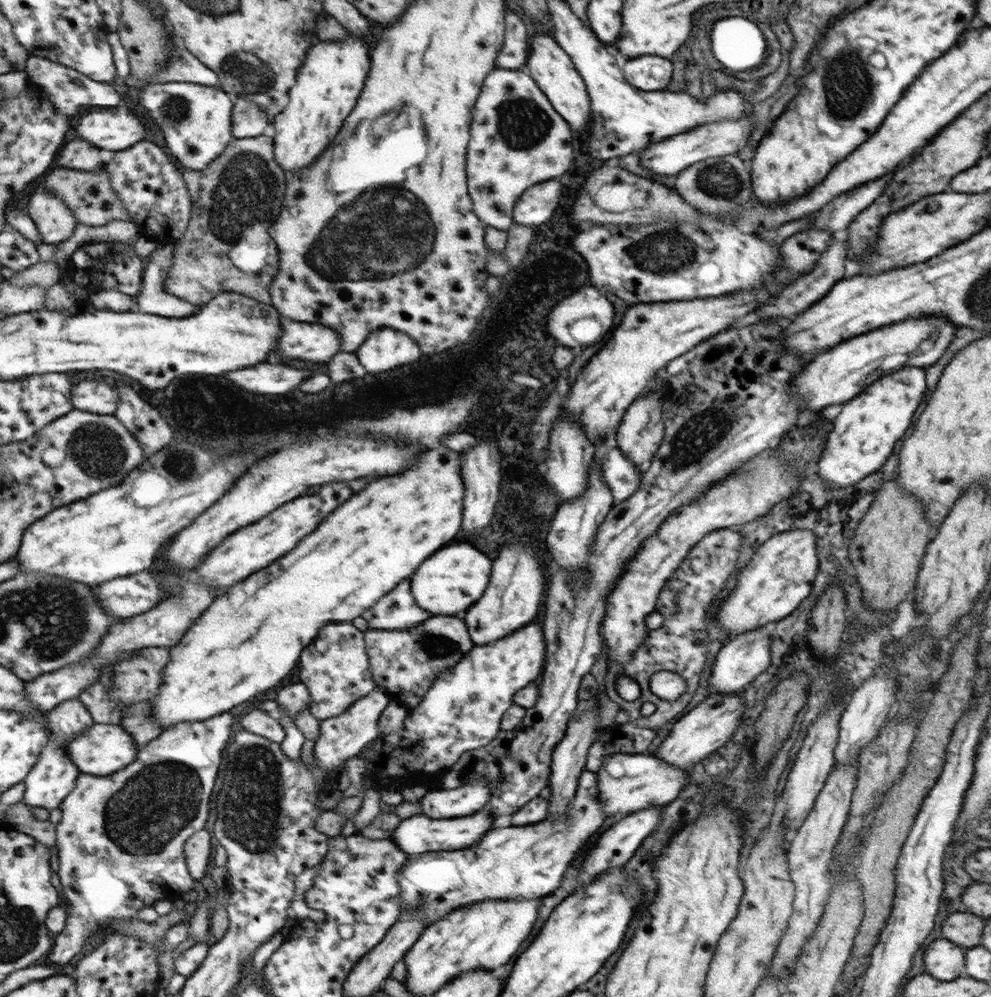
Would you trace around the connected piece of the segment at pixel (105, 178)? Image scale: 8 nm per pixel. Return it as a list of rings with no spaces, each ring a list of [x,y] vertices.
[[[105,163],[103,170],[95,170],[95,172],[90,172],[88,170],[74,169],[74,168],[58,168],[49,173],[45,177],[45,180],[41,181],[40,185],[36,187],[44,186],[51,188],[52,192],[55,192],[56,196],[59,196],[64,202],[67,202],[76,213],[79,218],[80,223],[84,223],[90,226],[104,226],[105,224],[110,224],[115,220],[125,220],[132,221],[135,216],[131,216],[131,212],[126,208],[125,202],[122,197],[118,194],[118,191],[114,188],[111,174],[109,173],[108,163]]]

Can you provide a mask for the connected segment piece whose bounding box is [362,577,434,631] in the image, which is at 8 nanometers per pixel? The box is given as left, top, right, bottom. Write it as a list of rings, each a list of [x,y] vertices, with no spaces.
[[[408,577],[394,590],[383,595],[378,603],[364,611],[362,617],[368,622],[368,629],[399,631],[418,627],[432,618],[434,614],[416,603],[412,590],[412,577]]]

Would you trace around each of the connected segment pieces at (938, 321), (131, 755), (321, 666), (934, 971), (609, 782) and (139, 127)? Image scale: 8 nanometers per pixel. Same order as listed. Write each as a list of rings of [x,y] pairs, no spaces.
[[[936,315],[908,318],[888,327],[880,327],[854,339],[848,339],[830,351],[813,356],[802,375],[792,383],[792,395],[805,402],[804,414],[814,414],[832,405],[842,406],[859,396],[876,379],[898,372],[904,367],[928,368],[946,352],[954,338],[956,325]]]
[[[95,723],[87,732],[78,735],[67,744],[68,752],[83,773],[98,776],[110,776],[123,771],[136,762],[140,751],[136,737],[125,729],[122,724]]]
[[[352,622],[332,623],[324,627],[315,643],[303,652],[301,664],[300,680],[310,687],[313,696],[311,711],[323,723],[339,721],[340,716],[348,712],[359,698],[370,694],[377,687],[370,667],[366,633]]]
[[[946,938],[936,939],[924,947],[926,972],[936,980],[954,980],[964,970],[965,956],[961,945]]]
[[[616,753],[603,758],[597,770],[599,800],[607,816],[626,816],[659,804],[666,805],[680,795],[690,780],[690,770],[676,768],[653,754],[627,755]]]
[[[100,105],[80,116],[77,138],[89,140],[108,155],[135,147],[148,138],[148,126],[130,108]]]

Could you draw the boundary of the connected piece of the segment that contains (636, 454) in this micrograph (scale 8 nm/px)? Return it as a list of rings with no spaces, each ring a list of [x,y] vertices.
[[[652,392],[645,397],[641,395],[632,402],[623,416],[623,422],[619,425],[618,431],[613,435],[613,444],[623,449],[627,456],[631,458],[633,464],[642,472],[650,468],[652,459],[658,454],[666,435],[662,418],[662,406],[658,404],[660,396],[662,396],[662,392],[656,392],[656,394]]]

